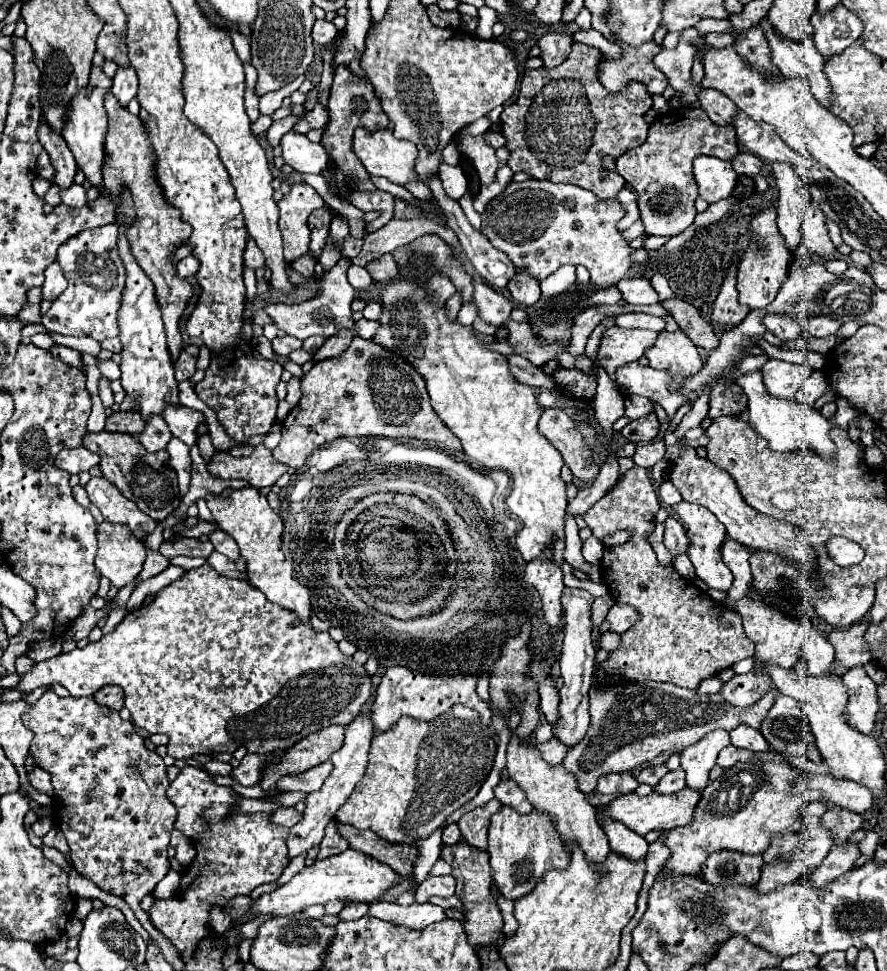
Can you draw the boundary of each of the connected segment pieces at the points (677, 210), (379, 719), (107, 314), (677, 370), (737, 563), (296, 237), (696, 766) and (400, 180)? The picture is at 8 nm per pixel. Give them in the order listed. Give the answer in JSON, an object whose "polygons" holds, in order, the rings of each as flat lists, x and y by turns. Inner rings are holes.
{"polygons":[[[679,106,655,118,649,128,647,140,621,154,615,160,617,172,639,194,639,212,645,234,651,236,677,236,695,220,697,186,691,164,697,156,709,154,721,160,731,160,739,152,735,126,717,126,701,108]],[[405,666,387,668,385,674,381,676,381,684,377,686,377,696,375,696,373,710,371,710,375,734,381,734,381,732,393,728,399,722,399,718,403,718,403,716,409,716,415,720,433,720,439,714,451,710,455,704,471,706,473,710,477,710,479,718,485,724,489,724,491,722,491,710,489,710,489,704,485,704,475,692,477,680,479,678,473,678,473,676,457,676,457,678,425,676,421,672,413,672]],[[107,224,69,238,59,246,57,262,69,282,67,290,43,314,43,326,65,336,89,336,97,342,119,336,117,310,121,306,121,292,125,288,125,266,117,252,117,224]],[[677,328,675,332,659,332,653,346,645,352,645,358,653,368,671,370,671,390,677,390,677,386,681,386,681,382,689,374,695,374,703,366,693,340,681,328]],[[727,538,721,546,721,560,725,566,733,572,733,586,727,593,723,602,726,608,734,609,737,601,747,596,749,582,751,582,751,570,749,570,749,552,743,544,739,544,733,538]],[[293,184,289,194,279,200,279,228,283,232,283,246,285,246,285,260,295,262,303,254,309,252,311,242,311,228,307,218,313,210,329,208,323,198,311,188,309,184]],[[720,729,707,734,681,752,681,768,685,770,689,788,701,792,707,786,709,772,715,766,719,752,729,744,729,732]],[[357,128,353,136,353,148,371,176,383,176,399,186,407,186,407,182,425,182,425,178,417,178,417,174,413,174,413,162,417,162,417,146,413,146,413,142,395,138,389,128,377,132]]]}

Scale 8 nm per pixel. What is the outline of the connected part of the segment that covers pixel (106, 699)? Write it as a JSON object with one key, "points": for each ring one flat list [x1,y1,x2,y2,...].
{"points":[[103,686,101,690,95,692,95,702,109,706,113,710,121,710,123,708,123,690,119,686]]}

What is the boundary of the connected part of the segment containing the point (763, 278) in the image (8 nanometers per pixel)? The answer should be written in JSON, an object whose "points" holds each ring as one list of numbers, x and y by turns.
{"points":[[775,208,763,210,759,216,755,216,751,224,751,244,745,256,741,258,737,266,737,290,739,290,739,302,749,308,765,308,773,302,777,296,777,290,781,282,785,282,787,266,791,260,791,252,785,246,785,238,781,238,777,226,775,226,777,212]]}

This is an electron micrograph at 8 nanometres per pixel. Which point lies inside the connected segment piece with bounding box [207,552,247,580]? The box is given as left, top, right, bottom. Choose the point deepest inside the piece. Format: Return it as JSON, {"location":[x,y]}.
{"location":[223,565]}

